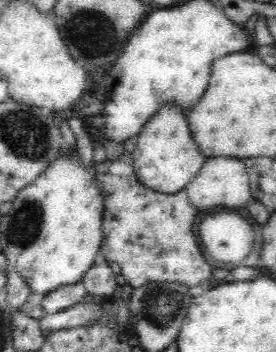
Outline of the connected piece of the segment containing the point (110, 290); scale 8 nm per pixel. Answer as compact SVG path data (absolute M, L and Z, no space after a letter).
M93 265L83 278L86 295L97 301L111 300L117 285L120 283L119 276L113 273L107 265Z

